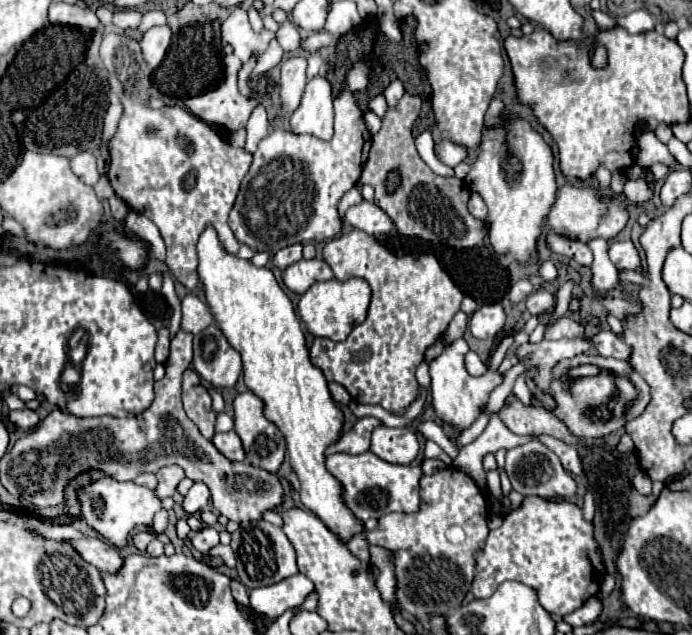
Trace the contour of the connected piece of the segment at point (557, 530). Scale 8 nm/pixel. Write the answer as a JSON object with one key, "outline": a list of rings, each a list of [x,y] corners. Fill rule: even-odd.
{"outline":[[[528,495],[520,503],[520,507],[512,509],[504,517],[504,523],[498,529],[490,531],[484,549],[476,553],[476,579],[472,583],[472,593],[476,599],[484,599],[490,597],[500,583],[518,581],[538,593],[540,605],[546,611],[562,617],[582,607],[590,597],[598,595],[604,573],[606,569],[602,565],[600,547],[594,539],[594,525],[584,519],[582,509],[570,501],[550,501],[538,495]]]}

